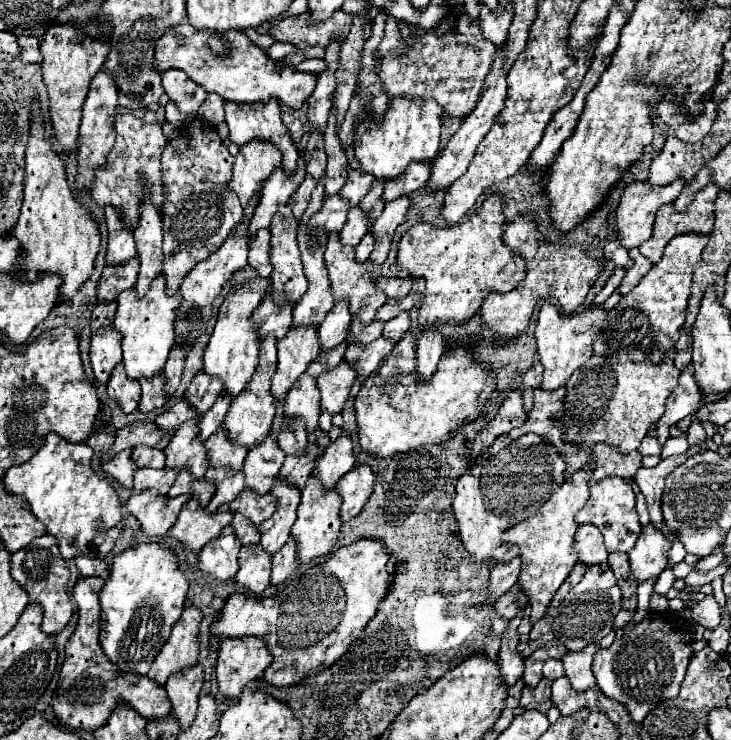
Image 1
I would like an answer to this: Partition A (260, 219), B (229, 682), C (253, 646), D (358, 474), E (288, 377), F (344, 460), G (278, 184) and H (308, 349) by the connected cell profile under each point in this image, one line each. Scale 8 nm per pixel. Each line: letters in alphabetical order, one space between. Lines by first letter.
A G
B C
D
E H
F

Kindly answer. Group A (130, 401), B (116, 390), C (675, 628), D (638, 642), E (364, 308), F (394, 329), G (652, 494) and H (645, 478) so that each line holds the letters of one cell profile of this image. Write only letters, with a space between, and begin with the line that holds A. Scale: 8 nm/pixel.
A B
C D
E
F
G H

